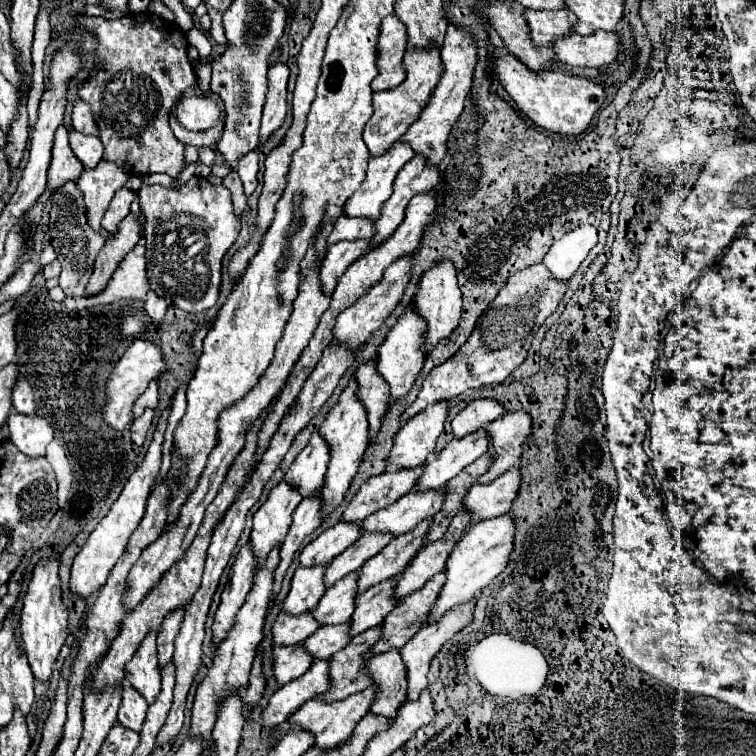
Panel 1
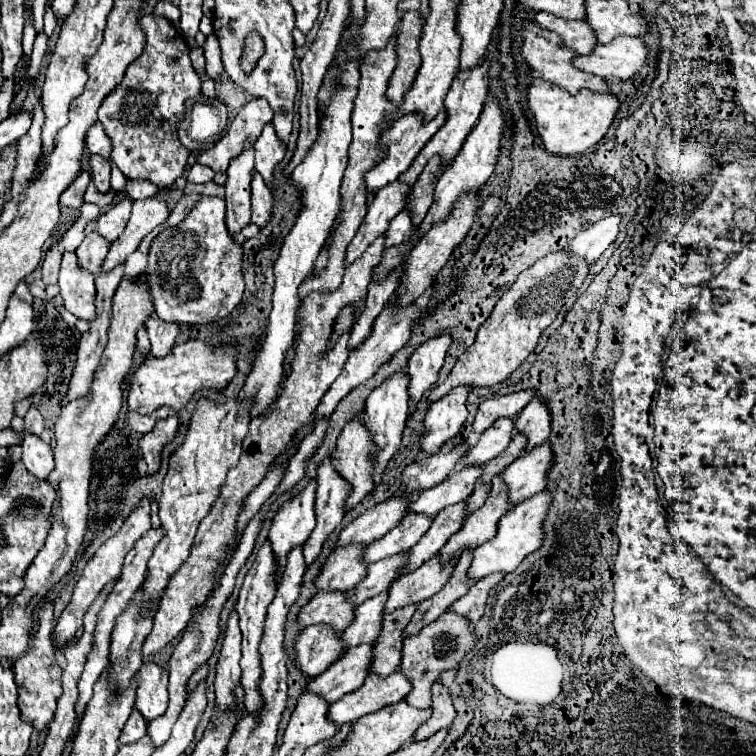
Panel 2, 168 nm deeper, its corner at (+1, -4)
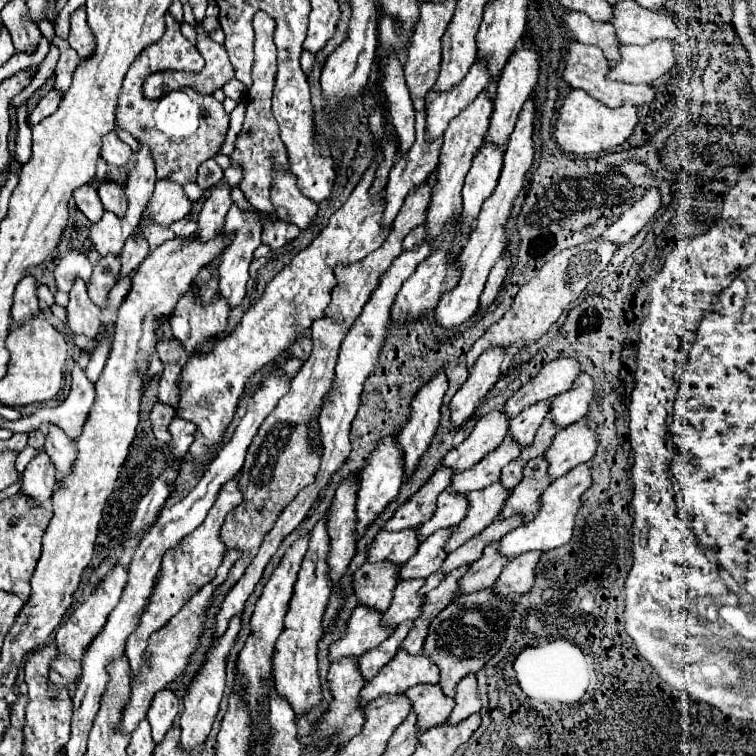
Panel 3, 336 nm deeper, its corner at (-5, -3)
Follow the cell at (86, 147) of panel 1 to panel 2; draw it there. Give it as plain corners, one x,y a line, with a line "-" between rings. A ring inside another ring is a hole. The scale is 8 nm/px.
89,156
89,164
91,164
91,170
93,170
91,172
91,178
93,178
97,190
101,194
107,194
111,190
111,186
109,186
111,164
105,158
101,158
101,156

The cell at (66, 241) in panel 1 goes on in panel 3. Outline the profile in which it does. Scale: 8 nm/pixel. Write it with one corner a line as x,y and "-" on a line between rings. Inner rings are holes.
75,279
73,289
69,293
69,305
67,305
67,325
75,335
87,335
91,339
97,337
101,327
101,309
87,297
85,281

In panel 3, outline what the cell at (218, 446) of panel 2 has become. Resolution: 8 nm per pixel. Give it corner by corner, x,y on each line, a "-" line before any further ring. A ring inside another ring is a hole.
237,473
231,481
227,481
217,499
215,499
215,505
211,507
211,511
207,513
207,519
193,531
189,533
187,537
183,537
173,549
169,549
165,555
163,555
163,563
161,563
161,571
159,571
159,577
157,577
157,583
155,583
155,589
151,593
151,599
149,599
149,607
147,611
143,613
141,621
139,621
139,627
129,635
127,639
127,647
125,647
125,653
127,653
127,659
129,659
129,665
139,671
141,663
143,663
143,649
147,647
147,637
163,627
181,607
183,603
193,595
197,593
205,583
209,583
213,577
215,577
215,571
223,559
223,543
219,541
219,529
227,517
227,513
231,509
235,509
241,501
243,501
243,493
239,489
239,479
241,479
241,473

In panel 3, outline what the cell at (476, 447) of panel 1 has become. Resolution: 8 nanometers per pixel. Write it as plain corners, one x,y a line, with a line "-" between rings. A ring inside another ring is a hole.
541,401
541,403
535,403
535,405
523,409
517,417
513,417
509,421
509,437
515,443
519,443
521,447
531,445
537,427
547,417
547,411
549,411
549,401

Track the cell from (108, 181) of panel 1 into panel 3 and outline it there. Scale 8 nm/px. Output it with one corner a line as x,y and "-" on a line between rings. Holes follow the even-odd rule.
109,253
93,265
93,273
91,273
91,279
87,285
87,293
101,309
107,303
107,293
115,285
115,277
119,277
119,257
117,255

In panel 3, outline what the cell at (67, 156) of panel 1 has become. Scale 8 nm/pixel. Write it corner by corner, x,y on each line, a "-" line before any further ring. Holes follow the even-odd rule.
91,185
79,187
79,189
73,193
73,199
75,199
77,207
85,213
85,217
87,217
91,223
101,219
101,215
103,215
103,205
101,205
101,199
99,199
95,187
91,187

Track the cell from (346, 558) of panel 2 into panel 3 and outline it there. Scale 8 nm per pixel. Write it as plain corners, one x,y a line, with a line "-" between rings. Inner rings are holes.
403,529
397,533
379,531
377,537
367,545
369,563
403,563
415,555
419,541
415,541
415,529

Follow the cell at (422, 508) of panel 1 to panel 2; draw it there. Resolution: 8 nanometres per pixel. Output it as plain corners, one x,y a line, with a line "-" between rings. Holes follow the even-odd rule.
481,464
457,468
445,482
433,486
429,490
423,490
419,494
419,498
411,502
409,512
421,512
427,516
435,516
445,506
451,506
451,504
457,504
457,502
469,498
475,488
475,482
481,476
481,470
483,470

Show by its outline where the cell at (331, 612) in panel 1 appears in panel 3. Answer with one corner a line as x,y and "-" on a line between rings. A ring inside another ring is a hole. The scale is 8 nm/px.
443,529
439,533
433,533
431,537
427,537
417,553
405,561
397,573
399,581
405,581
405,579
427,579
429,575
433,575
435,571
439,571
441,563
443,563
443,557
447,553
443,553
443,543
447,541
447,537
451,535
451,529

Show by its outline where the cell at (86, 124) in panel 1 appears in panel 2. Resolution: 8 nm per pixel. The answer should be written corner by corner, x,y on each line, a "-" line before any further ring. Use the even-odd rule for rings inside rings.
97,122
97,124
89,130
89,134
87,134
87,148
89,148
91,154
99,154
99,156
103,156
103,158
107,158
107,160
111,162
109,154
111,154
113,144
109,142
109,136
105,134
101,122

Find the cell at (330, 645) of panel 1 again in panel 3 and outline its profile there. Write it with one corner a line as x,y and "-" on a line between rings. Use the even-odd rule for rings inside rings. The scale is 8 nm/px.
411,579
411,581
397,583
391,605
381,615
383,627
397,627
399,623
407,619
415,619
415,613
419,613
419,601
423,601
423,597
419,597
417,591
419,587
423,587
423,583
425,583
423,579

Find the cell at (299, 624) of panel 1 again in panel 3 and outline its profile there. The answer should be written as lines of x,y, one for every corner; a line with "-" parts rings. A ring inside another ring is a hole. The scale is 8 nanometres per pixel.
361,565
353,573
353,591
357,601
379,613
387,609
387,601
391,601
391,589
397,585
395,569
399,569
399,565

